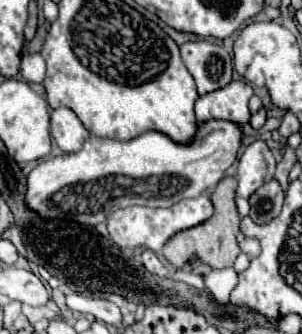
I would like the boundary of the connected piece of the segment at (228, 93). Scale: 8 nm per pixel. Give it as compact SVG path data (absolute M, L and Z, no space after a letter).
M233 80L225 88L219 88L217 92L209 92L205 96L199 96L195 102L195 116L199 122L221 118L237 122L239 126L245 124L251 114L247 108L249 98L253 96L253 90L243 80Z

